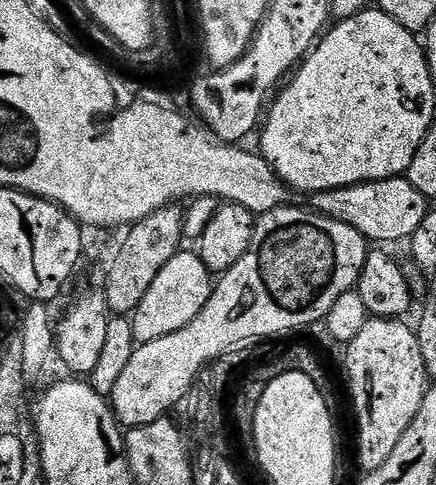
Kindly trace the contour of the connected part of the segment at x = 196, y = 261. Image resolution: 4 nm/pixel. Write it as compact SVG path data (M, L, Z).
M197 250L196 252L179 251L161 270L153 282L153 286L145 294L145 298L138 301L139 322L147 327L146 335L148 337L173 334L177 330L189 326L189 322L193 322L193 318L197 318L197 314L201 314L201 310L208 304L214 288L211 268L203 259L205 259L204 255Z

